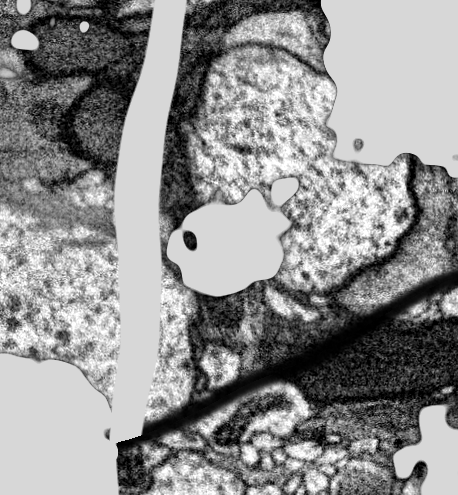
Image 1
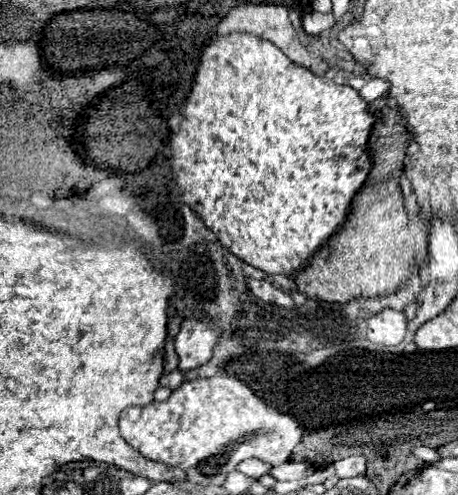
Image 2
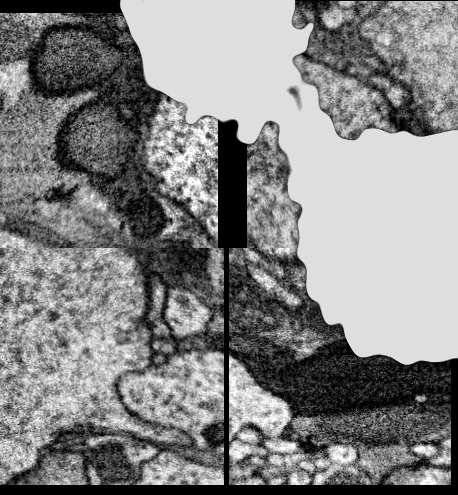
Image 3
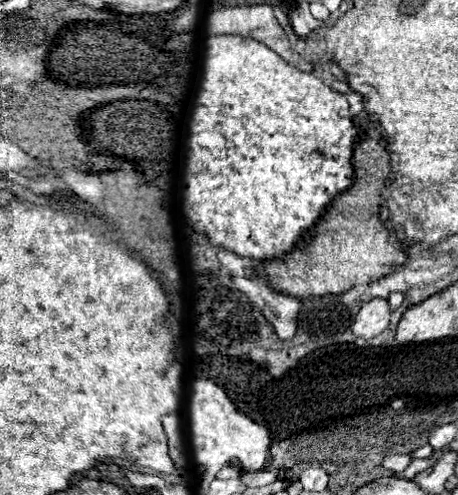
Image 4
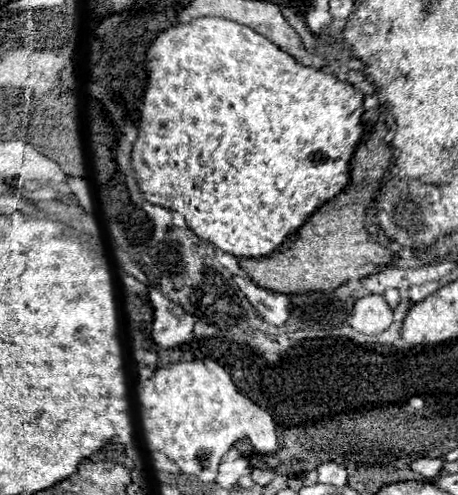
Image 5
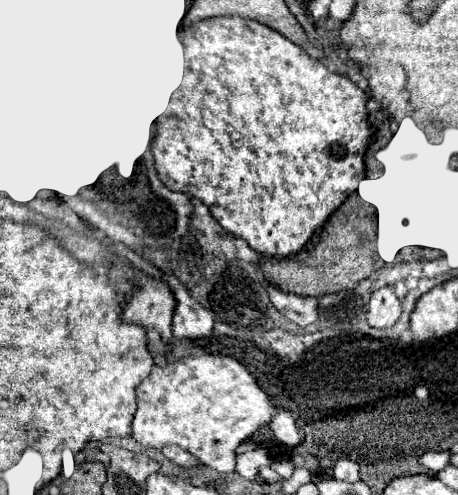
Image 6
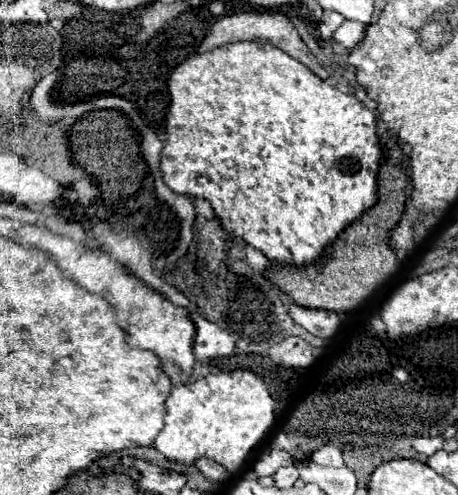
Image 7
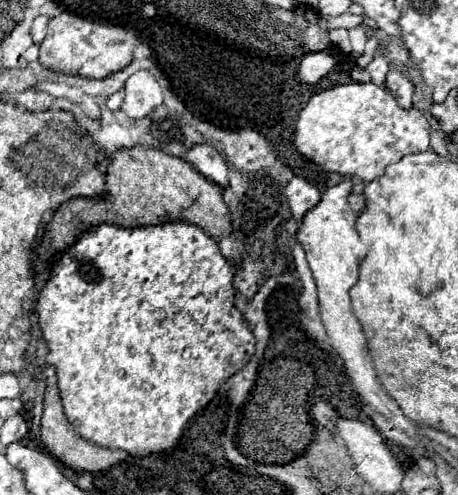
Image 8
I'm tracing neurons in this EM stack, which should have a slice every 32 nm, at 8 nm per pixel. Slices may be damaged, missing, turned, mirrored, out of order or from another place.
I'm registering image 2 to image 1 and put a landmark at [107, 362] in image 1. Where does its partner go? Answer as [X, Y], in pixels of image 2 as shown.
[118, 355]

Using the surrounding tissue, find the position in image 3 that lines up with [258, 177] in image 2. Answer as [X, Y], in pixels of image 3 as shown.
[279, 163]

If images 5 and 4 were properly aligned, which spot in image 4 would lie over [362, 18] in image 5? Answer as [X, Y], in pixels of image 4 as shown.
[339, 30]

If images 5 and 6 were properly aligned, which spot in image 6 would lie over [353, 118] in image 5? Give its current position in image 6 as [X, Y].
[363, 117]

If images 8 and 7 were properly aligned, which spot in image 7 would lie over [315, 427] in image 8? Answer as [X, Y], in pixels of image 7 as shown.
[72, 169]

